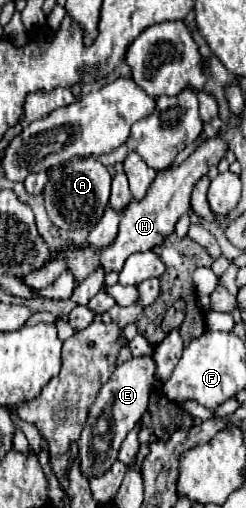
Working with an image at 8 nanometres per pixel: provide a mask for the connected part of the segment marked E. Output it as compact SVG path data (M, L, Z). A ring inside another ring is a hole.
M134 357L118 365L110 381L100 389L88 413L88 421L84 425L82 437L78 441L80 471L86 479L94 479L110 471L110 467L118 459L118 451L124 437L134 429L134 425L140 421L140 417L148 409L148 395L150 395L154 379L156 379L156 367L152 357L140 357L140 359Z

